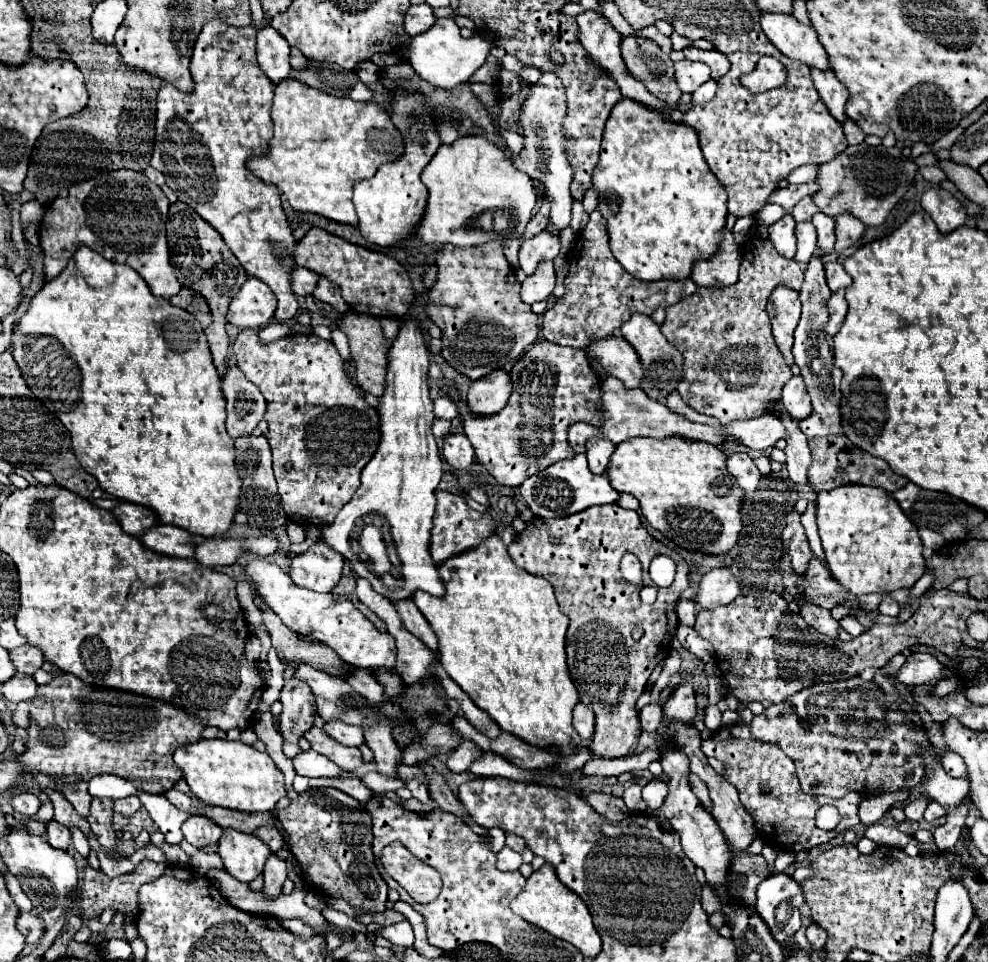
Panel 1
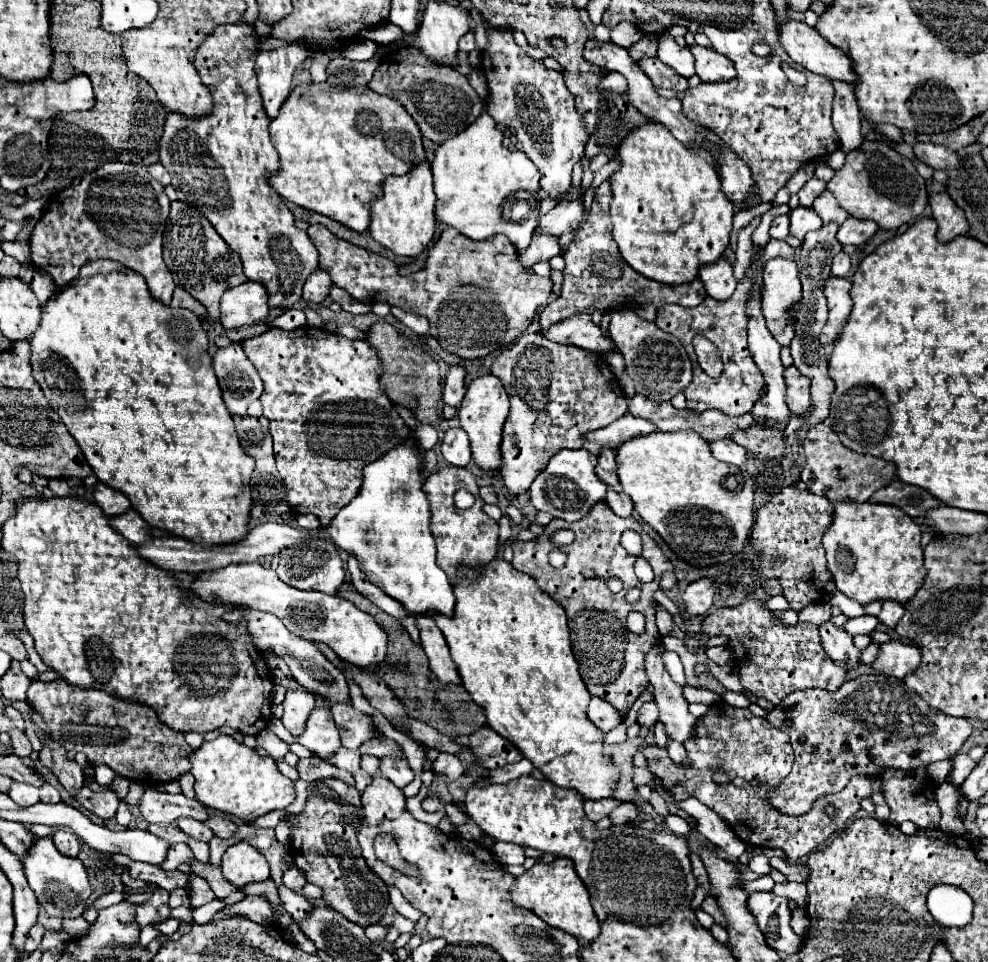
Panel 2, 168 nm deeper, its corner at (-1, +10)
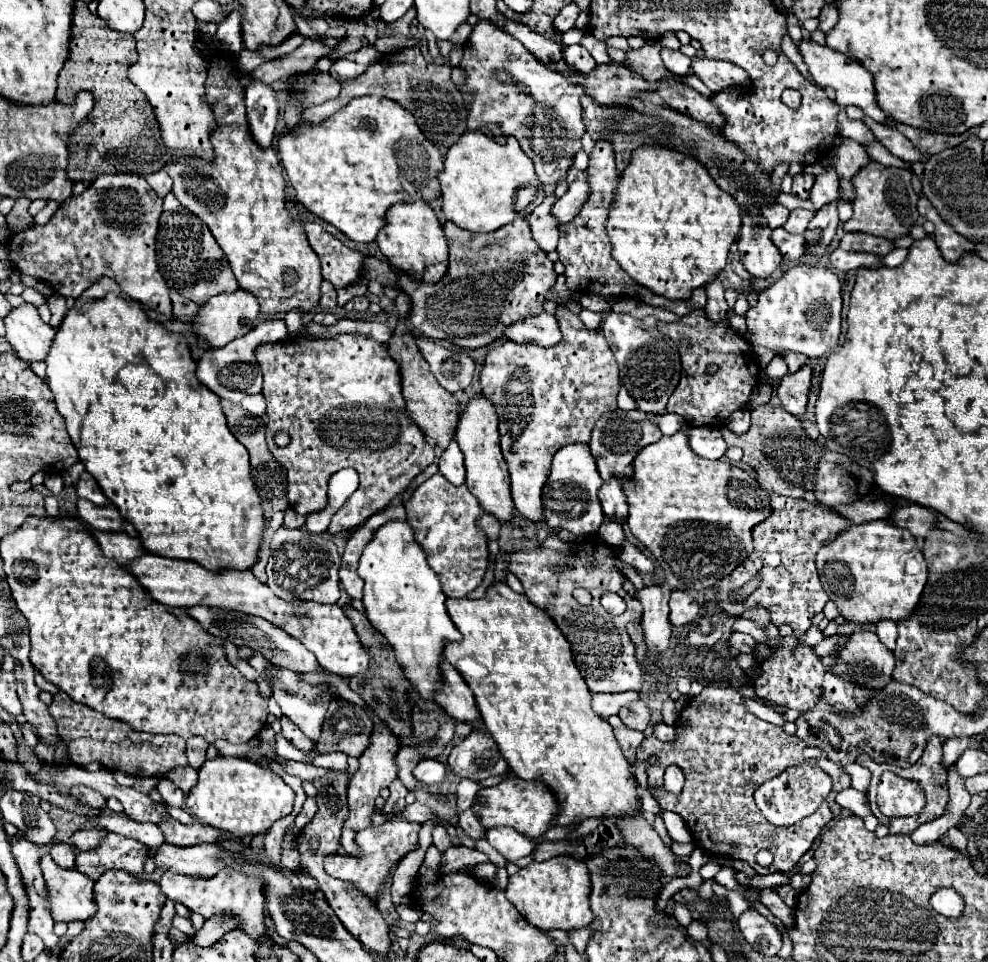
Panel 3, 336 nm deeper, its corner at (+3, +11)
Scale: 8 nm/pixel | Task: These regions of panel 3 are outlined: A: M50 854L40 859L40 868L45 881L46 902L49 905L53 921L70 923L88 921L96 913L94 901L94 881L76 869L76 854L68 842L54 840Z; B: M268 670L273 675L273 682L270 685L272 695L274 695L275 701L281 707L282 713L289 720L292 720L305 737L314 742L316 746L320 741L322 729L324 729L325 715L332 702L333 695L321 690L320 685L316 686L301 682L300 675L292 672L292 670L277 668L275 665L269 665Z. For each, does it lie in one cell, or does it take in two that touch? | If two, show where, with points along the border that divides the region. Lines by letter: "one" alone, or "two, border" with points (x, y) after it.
A: two, border (50, 854), (62, 867), (75, 867)
B: one

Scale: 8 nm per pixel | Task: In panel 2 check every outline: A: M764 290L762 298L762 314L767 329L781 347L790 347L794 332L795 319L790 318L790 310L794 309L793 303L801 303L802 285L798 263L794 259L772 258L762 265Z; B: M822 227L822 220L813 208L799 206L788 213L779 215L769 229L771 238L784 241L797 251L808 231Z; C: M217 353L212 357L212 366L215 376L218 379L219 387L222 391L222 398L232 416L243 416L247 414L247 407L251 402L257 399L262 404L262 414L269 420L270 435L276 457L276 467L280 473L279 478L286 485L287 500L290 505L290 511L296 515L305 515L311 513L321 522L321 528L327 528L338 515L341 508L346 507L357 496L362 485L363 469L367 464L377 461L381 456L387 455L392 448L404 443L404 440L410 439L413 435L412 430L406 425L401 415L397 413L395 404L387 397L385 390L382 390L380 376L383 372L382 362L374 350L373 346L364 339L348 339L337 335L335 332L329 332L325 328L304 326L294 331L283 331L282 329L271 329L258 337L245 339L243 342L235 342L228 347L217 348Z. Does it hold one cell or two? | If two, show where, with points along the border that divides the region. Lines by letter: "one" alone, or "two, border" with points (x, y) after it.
A: one
B: two, border (788, 215), (789, 230), (801, 240)
C: two, border (242, 342), (241, 346), (244, 353), (263, 383), (260, 399)

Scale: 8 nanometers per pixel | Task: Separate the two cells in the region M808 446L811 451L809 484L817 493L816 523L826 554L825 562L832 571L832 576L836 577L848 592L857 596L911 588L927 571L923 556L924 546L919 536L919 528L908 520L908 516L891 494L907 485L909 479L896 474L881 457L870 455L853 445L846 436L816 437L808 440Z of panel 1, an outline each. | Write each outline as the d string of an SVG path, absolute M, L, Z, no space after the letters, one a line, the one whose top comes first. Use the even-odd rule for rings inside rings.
M827 435L808 440L811 451L811 465L808 469L809 484L814 492L840 488L840 485L861 484L887 490L890 494L902 489L909 479L898 475L881 457L875 457L853 445L846 436Z
M844 484L840 485L840 488L817 492L815 503L816 523L826 554L825 562L832 571L832 576L836 577L848 592L860 596L911 588L927 571L919 528L908 520L908 516L887 490L870 485Z

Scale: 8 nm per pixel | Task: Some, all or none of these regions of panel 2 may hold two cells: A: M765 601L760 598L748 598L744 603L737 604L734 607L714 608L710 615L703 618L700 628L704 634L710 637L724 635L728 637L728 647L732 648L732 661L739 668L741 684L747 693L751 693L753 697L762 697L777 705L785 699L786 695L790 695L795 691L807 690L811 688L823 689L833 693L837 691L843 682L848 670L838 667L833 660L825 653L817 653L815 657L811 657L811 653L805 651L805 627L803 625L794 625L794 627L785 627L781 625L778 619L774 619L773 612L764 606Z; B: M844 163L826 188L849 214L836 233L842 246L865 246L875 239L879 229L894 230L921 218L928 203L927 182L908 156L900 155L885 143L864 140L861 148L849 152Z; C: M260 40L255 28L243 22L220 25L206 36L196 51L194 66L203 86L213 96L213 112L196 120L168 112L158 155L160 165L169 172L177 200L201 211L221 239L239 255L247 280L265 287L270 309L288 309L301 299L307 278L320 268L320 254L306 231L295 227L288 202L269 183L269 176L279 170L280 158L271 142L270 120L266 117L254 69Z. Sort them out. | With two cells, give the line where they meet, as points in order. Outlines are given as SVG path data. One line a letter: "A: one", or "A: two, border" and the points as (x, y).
A: one
B: two, border (849, 216), (859, 219), (870, 219), (879, 228)
C: one

